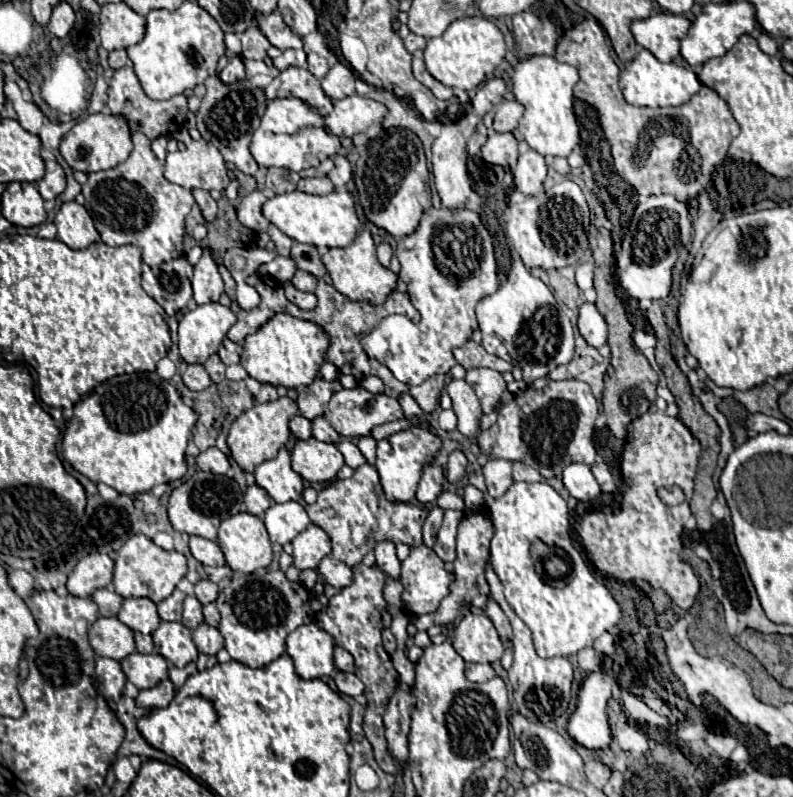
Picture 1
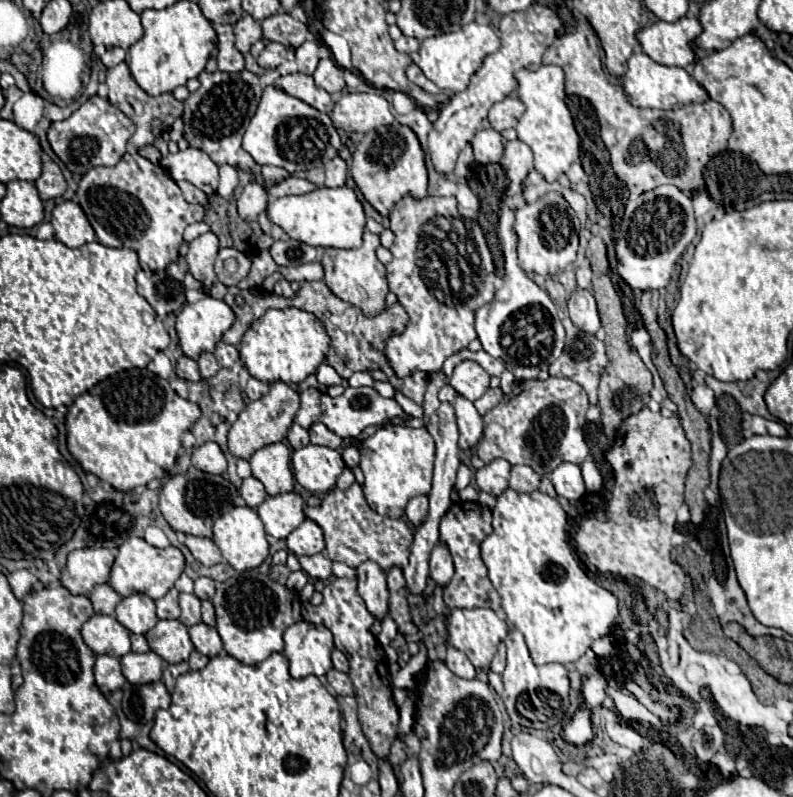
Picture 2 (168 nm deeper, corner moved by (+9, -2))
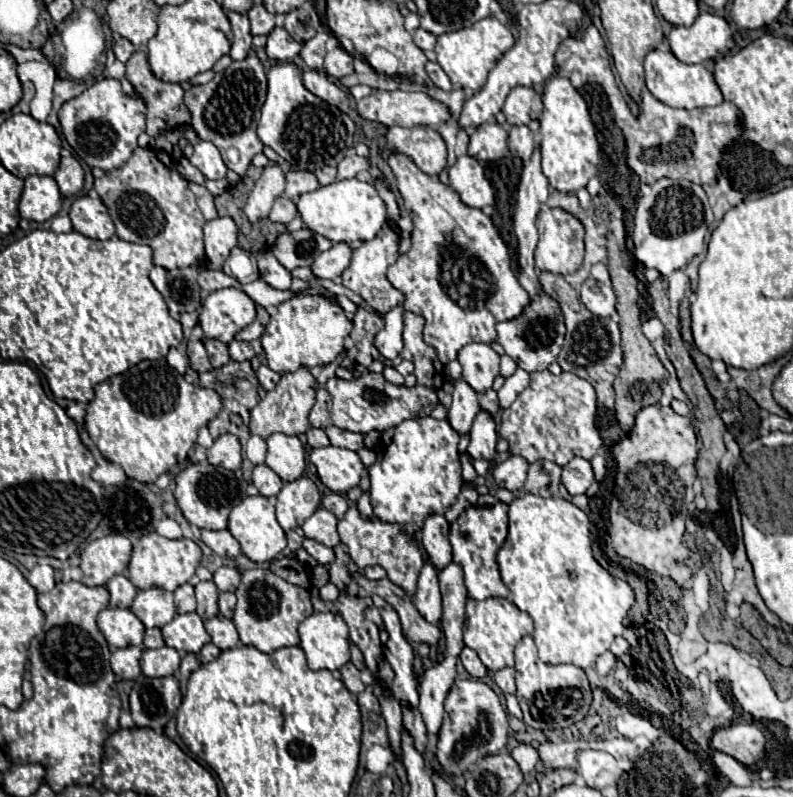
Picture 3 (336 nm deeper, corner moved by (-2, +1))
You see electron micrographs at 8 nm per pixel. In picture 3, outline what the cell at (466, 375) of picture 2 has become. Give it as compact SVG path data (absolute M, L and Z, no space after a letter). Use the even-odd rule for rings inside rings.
M468 343L460 349L458 361L462 365L462 379L476 391L476 393L486 393L494 377L498 375L498 353L486 345L486 343Z

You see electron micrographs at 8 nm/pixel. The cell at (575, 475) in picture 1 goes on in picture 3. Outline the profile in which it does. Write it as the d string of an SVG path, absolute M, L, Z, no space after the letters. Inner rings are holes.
M574 457L564 469L562 469L562 483L568 489L570 495L586 493L586 489L594 483L594 473L590 467L590 461L582 457Z

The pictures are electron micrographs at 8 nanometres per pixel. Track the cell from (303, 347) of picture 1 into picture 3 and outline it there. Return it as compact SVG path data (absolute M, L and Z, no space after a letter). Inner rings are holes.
M296 295L278 305L278 311L270 317L260 343L266 353L266 365L276 373L292 373L298 367L324 367L332 363L344 351L344 339L352 329L352 321L344 311L324 297Z

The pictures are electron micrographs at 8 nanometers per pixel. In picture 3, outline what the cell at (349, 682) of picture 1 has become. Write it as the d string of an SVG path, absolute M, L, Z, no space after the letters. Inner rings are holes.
M346 663L346 665L340 669L340 673L342 673L342 683L346 685L346 689L348 689L350 693L360 693L360 691L364 691L364 683L360 681L360 671L358 671L352 663Z

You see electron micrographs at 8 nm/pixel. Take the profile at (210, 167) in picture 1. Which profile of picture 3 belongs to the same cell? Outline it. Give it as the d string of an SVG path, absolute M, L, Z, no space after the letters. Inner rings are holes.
M206 141L196 143L194 153L190 157L190 163L194 167L198 167L204 173L206 179L222 179L222 177L226 177L226 171L228 171L218 149L212 143L206 143Z

